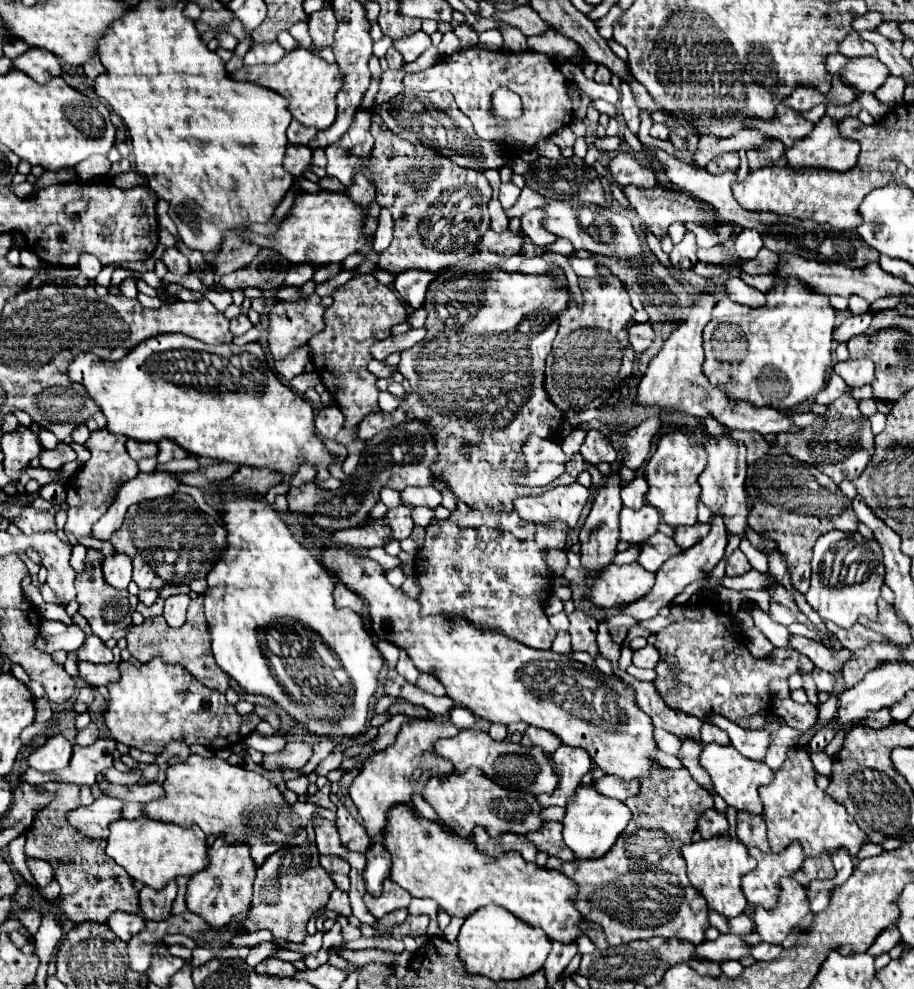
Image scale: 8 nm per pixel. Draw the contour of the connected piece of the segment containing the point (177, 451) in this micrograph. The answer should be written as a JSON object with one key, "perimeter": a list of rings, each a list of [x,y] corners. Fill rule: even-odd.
{"perimeter":[[[163,439],[163,443],[159,443],[159,455],[157,461],[159,463],[167,463],[171,459],[183,459],[189,453],[183,451],[183,447],[179,447],[177,443],[171,443],[171,439]]]}

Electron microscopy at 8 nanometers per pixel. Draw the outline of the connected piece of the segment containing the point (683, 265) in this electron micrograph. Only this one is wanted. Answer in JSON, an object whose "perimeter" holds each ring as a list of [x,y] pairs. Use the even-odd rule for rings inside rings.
{"perimeter":[[[687,233],[685,239],[673,247],[673,251],[669,253],[669,259],[673,263],[675,269],[679,271],[685,271],[685,269],[691,269],[695,263],[697,263],[697,247],[695,247],[695,235],[693,233]]]}

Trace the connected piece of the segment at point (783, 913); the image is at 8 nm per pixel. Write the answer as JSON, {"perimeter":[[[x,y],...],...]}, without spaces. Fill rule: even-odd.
{"perimeter":[[[783,879],[783,883],[779,883],[779,889],[779,907],[775,907],[775,911],[763,911],[763,907],[755,907],[753,911],[755,931],[761,935],[763,943],[771,945],[779,945],[809,913],[805,889],[795,879]]]}

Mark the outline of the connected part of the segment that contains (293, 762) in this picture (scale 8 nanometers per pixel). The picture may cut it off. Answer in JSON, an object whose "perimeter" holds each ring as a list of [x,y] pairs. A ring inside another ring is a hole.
{"perimeter":[[[291,741],[291,743],[287,743],[285,749],[273,753],[273,755],[265,755],[263,767],[271,773],[285,771],[285,769],[301,769],[309,761],[311,755],[313,755],[313,747],[309,743]]]}

